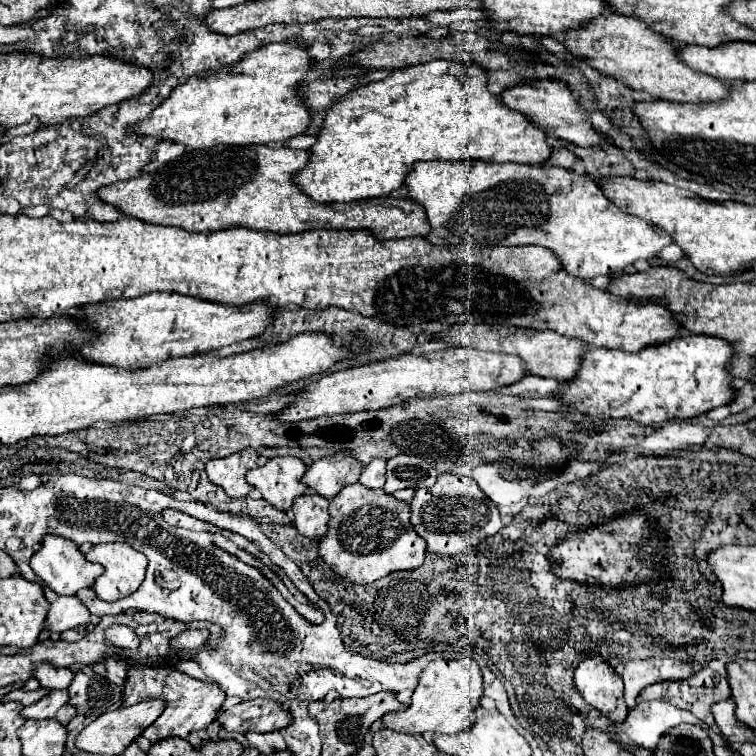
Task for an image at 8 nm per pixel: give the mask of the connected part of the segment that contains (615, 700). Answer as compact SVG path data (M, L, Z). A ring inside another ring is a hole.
M593 656L579 662L573 680L585 702L611 722L621 724L627 718L629 708L623 702L623 680L603 658Z

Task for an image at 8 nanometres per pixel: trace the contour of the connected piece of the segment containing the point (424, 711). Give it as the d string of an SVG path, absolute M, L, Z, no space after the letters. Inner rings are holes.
M457 658L457 660L433 660L421 674L417 688L411 696L411 704L405 712L389 712L385 714L383 726L407 732L407 734L423 734L423 732L441 732L441 734L459 734L471 726L475 720L475 708L479 706L479 698L483 694L483 680L479 664L473 658Z

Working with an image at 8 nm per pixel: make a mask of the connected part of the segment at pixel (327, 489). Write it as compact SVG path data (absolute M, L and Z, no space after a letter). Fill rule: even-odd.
M347 454L323 456L313 462L303 474L301 482L315 490L319 496L331 500L343 486L355 484L359 480L363 466Z

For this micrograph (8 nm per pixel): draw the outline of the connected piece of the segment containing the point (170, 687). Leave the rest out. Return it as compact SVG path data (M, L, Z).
M131 666L127 670L127 678L125 678L123 706L137 704L137 702L151 700L151 698L165 700L167 708L149 728L143 730L141 736L147 738L151 744L155 744L157 740L179 736L179 738L187 740L191 746L199 748L205 742L209 742L207 728L213 720L217 720L217 714L219 714L221 704L225 700L225 692L219 686L215 686L213 682L195 680L195 678L191 678L191 676L187 676L179 670L159 670L159 668L151 668L151 666Z

